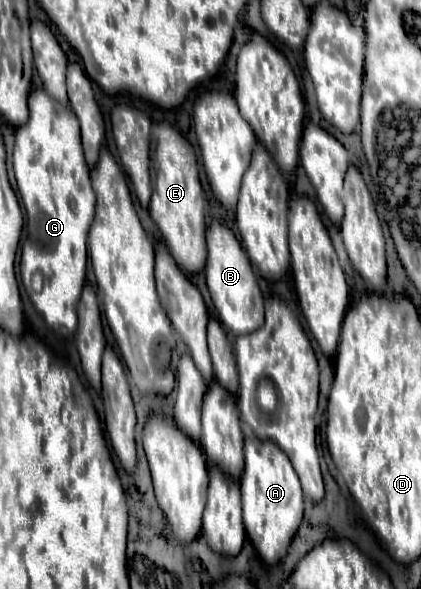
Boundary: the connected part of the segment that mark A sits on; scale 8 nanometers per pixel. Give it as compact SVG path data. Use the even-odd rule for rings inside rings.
M259 438L245 440L245 468L241 476L243 522L247 536L267 564L275 564L287 554L287 546L303 518L303 490L291 460L277 448L263 448Z

